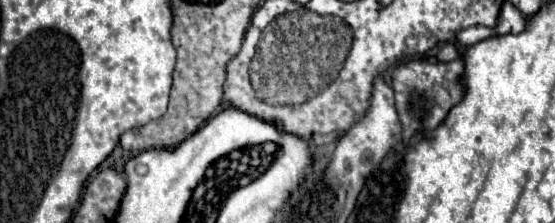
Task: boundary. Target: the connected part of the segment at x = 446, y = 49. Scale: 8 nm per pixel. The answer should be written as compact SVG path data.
M445 43L441 47L439 55L437 55L439 61L453 61L453 59L459 59L459 57L461 57L461 53L459 53L459 49L457 49L455 43Z

